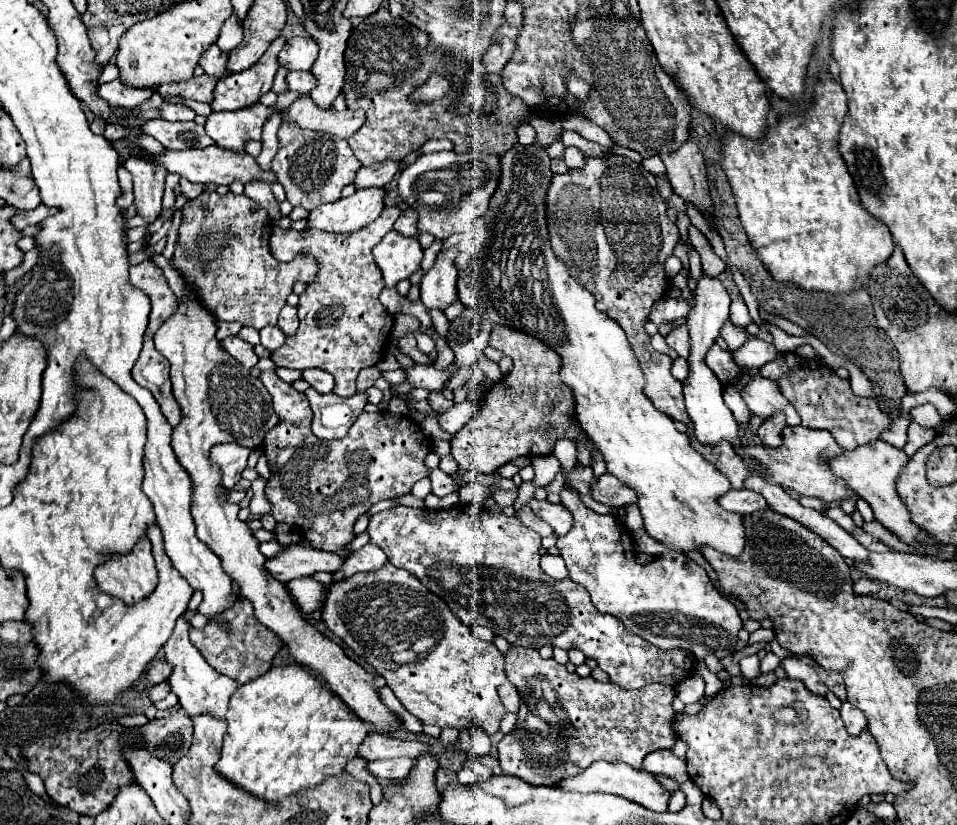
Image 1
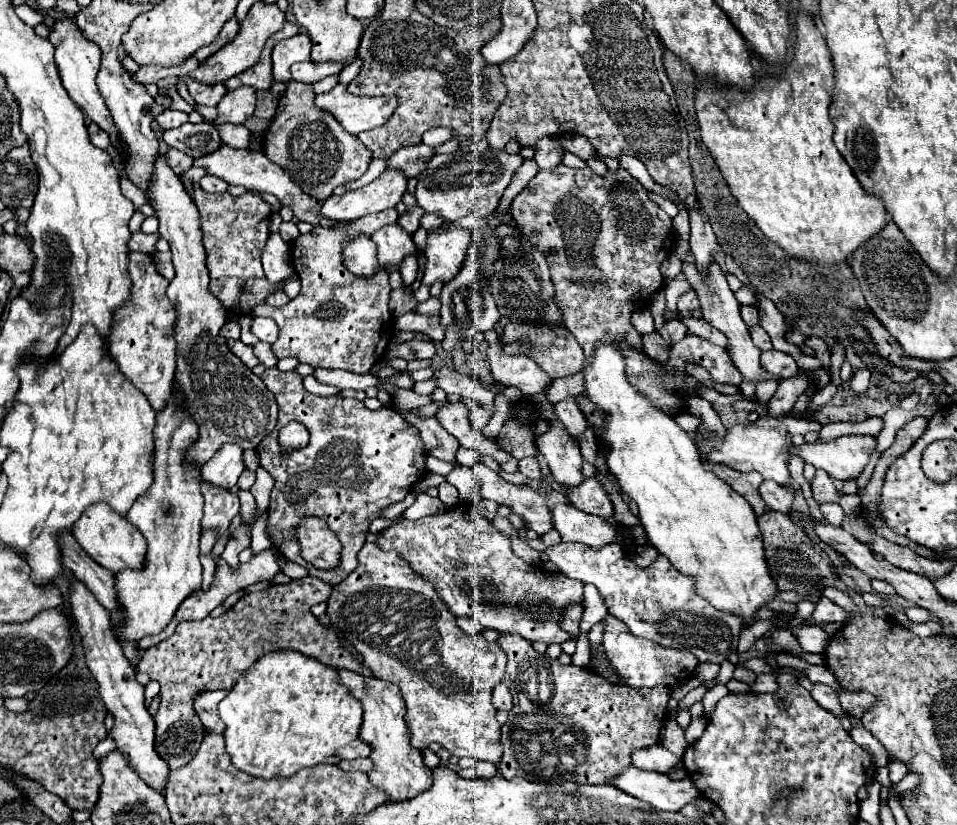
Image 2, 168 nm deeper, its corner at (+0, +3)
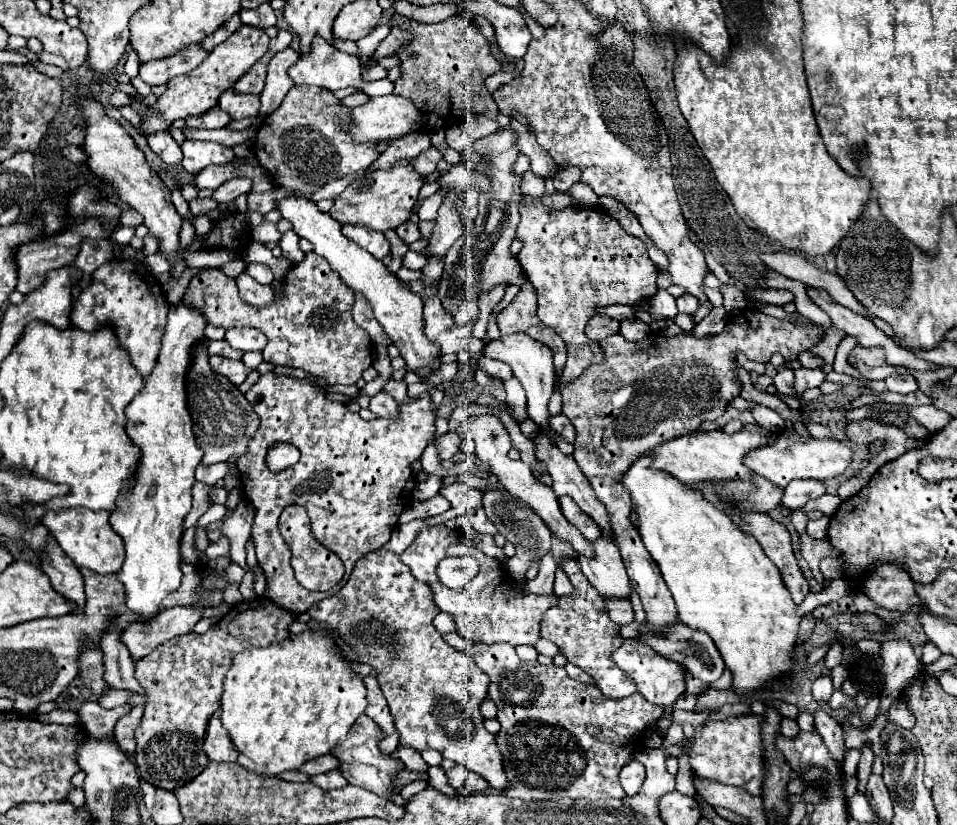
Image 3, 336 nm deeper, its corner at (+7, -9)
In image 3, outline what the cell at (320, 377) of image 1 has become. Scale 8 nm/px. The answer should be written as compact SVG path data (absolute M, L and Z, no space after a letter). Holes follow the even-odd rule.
M389 380L389 384L386 384L383 387L384 392L389 392L391 396L395 396L395 400L397 402L405 402L405 400L411 400L409 396L407 396L407 384L403 380Z

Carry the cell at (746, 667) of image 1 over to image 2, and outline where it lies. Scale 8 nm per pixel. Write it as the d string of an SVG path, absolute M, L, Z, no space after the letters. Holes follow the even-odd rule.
M758 674L754 684L752 684L752 692L776 692L778 684L776 684L776 676L774 674Z

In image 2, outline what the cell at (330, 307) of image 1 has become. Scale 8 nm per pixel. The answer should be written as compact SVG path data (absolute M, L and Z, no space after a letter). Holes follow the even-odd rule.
M390 208L372 216L364 216L356 222L342 222L332 228L322 228L316 226L310 234L300 234L292 242L292 264L296 268L296 274L302 282L300 294L290 300L284 308L270 310L268 304L260 304L256 308L256 316L272 316L280 328L280 336L276 344L272 344L272 352L276 358L298 358L304 364L310 364L312 368L340 368L340 370L350 370L356 374L366 374L378 360L382 360L388 342L392 340L392 314L388 310L388 300L390 300L390 286L388 286L388 272L378 270L372 276L356 276L346 270L342 264L344 260L344 244L348 240L354 240L360 234L372 236L378 228L386 224L396 224L398 220L398 210Z

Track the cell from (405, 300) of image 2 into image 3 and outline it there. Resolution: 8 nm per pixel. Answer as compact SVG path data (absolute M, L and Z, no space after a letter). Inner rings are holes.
M291 196L281 200L277 210L283 214L285 220L293 224L293 230L297 232L299 238L307 238L315 246L315 254L323 256L351 290L367 296L377 322L399 348L401 358L407 362L409 370L413 372L429 370L433 374L441 368L441 350L423 332L423 304L419 296L413 296L413 292L409 292L409 288L405 288L405 284L395 274L387 272L383 262L371 258L369 252L365 252L351 240L345 240L345 236L341 234L341 224L333 220L327 212L319 212L317 204L305 198Z

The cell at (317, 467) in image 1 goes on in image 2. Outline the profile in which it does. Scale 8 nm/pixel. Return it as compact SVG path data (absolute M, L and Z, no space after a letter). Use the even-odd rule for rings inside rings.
M266 368L264 374L260 376L266 388L276 396L276 402L280 406L280 416L276 428L260 442L256 448L260 466L270 472L270 476L276 480L272 488L272 498L270 498L270 518L268 518L268 534L272 536L272 544L284 552L284 556L290 556L292 562L304 566L310 576L316 576L332 586L340 584L356 566L358 566L358 552L364 546L364 538L368 534L370 522L378 516L378 512L394 502L400 502L406 498L406 494L412 490L412 486L426 474L426 448L420 438L420 432L406 420L398 416L392 408L380 408L380 410L368 410L364 402L358 402L354 398L322 398L314 396L304 390L302 386L302 376L296 372L280 372L278 368ZM298 420L302 422L308 432L310 432L310 442L306 448L300 450L288 450L284 452L280 442L278 442L278 432L284 428L288 422ZM314 516L320 518L328 524L328 528L340 538L342 542L342 552L340 552L340 562L338 568L334 570L320 570L314 568L311 563L302 558L300 554L300 544L298 544L298 534L296 528L302 518Z

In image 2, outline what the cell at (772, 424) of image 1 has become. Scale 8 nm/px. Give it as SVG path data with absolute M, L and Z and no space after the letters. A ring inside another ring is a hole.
M798 374L788 380L780 380L776 394L768 402L768 416L772 418L784 418L794 408L798 396L804 392L804 384L808 384L806 374Z

